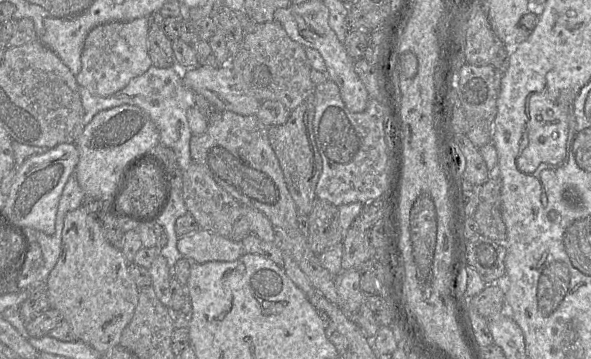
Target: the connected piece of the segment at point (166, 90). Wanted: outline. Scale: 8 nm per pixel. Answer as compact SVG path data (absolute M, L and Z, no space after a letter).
M152 65L144 74L133 78L127 86L108 97L95 96L82 86L79 86L79 93L84 108L84 126L100 111L121 105L137 106L148 114L156 126L160 144L174 151L179 169L184 172L192 163L190 139L193 135L186 113L195 106L195 93L183 84L182 70L177 66L158 68Z

